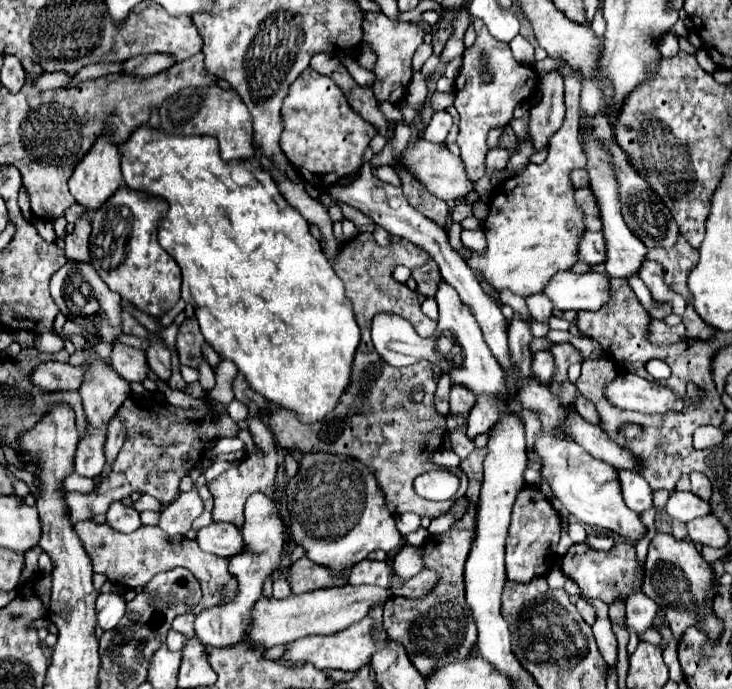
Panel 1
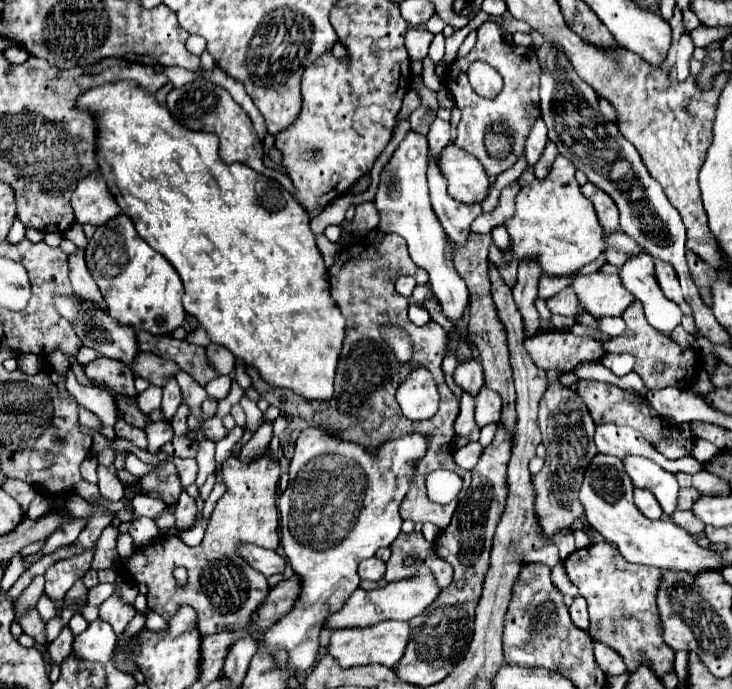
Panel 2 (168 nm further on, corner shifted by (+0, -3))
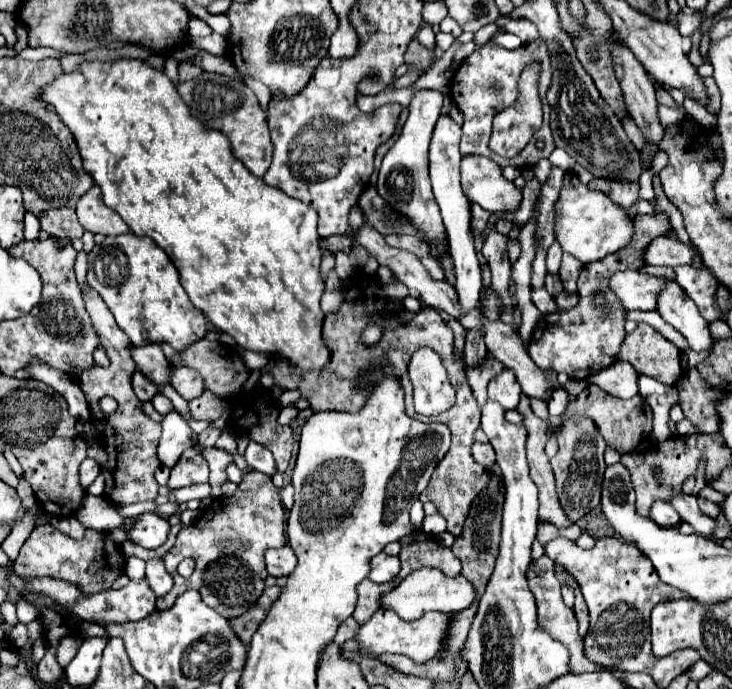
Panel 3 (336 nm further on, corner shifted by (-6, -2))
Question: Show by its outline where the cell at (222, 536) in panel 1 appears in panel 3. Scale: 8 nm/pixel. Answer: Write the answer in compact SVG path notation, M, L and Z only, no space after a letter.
M284 546L280 550L268 550L266 566L268 566L268 574L274 578L290 576L290 572L296 568L296 556L290 546Z

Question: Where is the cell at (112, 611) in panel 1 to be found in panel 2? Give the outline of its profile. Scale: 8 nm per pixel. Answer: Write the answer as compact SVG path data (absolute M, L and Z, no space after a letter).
M96 619L90 623L90 627L74 637L74 653L80 659L86 661L98 661L98 663L110 663L110 655L116 645L116 635L110 623L104 619Z

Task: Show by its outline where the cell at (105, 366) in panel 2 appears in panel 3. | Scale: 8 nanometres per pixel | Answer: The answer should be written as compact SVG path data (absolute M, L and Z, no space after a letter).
M136 372L136 376L132 378L132 386L134 386L134 392L140 402L150 402L160 392L158 386L152 384L148 378L144 378L142 372Z

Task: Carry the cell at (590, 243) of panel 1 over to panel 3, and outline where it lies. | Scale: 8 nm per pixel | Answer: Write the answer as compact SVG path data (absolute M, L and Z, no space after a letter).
M660 236L648 246L644 260L652 266L682 266L682 264L692 264L696 256L700 254L694 246L682 244L676 238Z

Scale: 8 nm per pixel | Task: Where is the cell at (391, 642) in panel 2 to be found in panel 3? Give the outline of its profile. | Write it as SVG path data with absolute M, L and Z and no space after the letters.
M378 610L366 624L360 626L356 640L362 648L360 654L364 656L378 656L390 652L390 654L406 654L414 662L428 662L446 650L450 622L452 622L450 612L428 612L418 620L406 622L400 616L396 616L394 610Z

